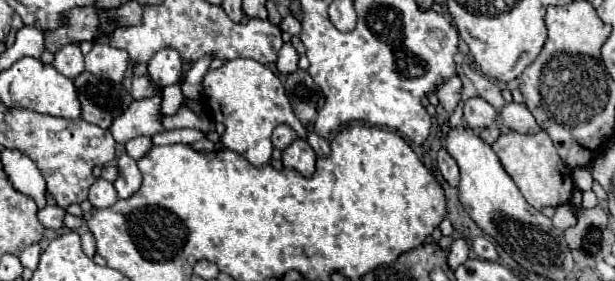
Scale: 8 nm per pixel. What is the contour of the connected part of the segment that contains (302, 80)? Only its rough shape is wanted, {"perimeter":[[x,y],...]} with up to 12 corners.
{"perimeter":[[297,70],[285,80],[295,116],[313,124],[325,102],[309,72]]}

